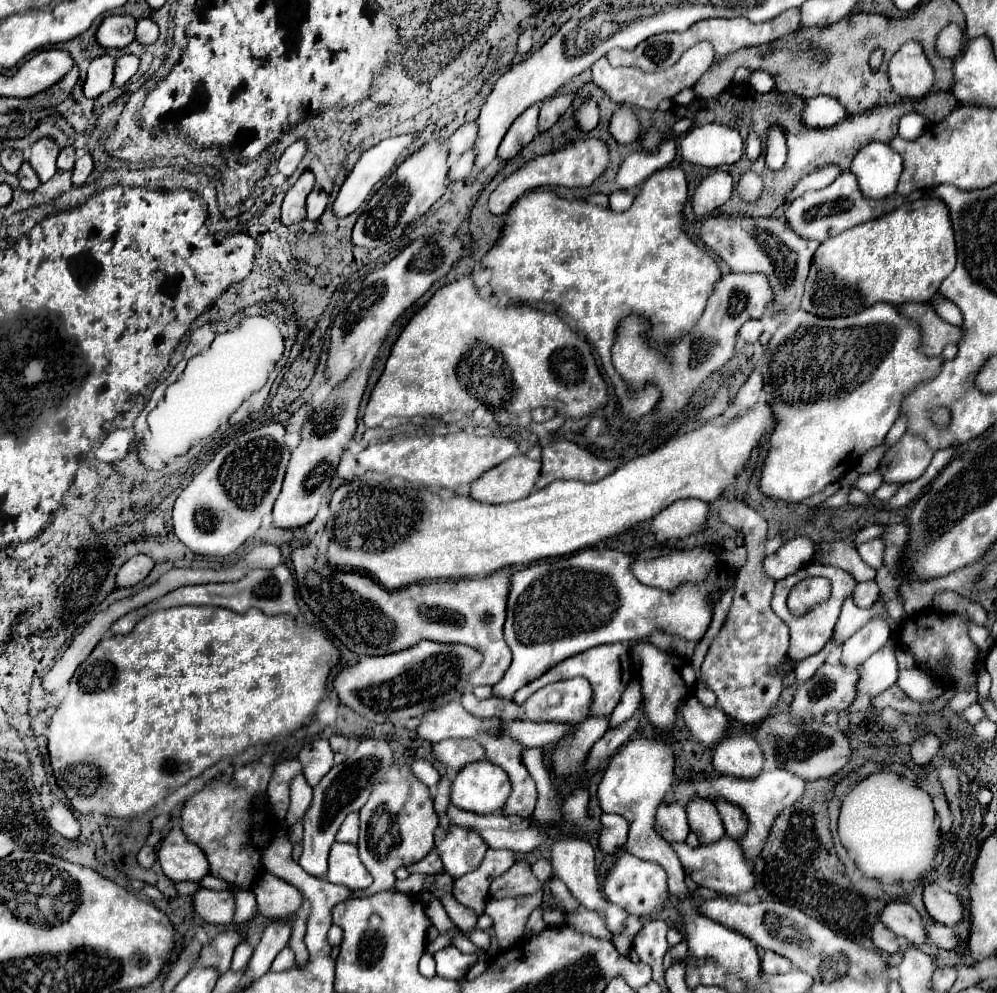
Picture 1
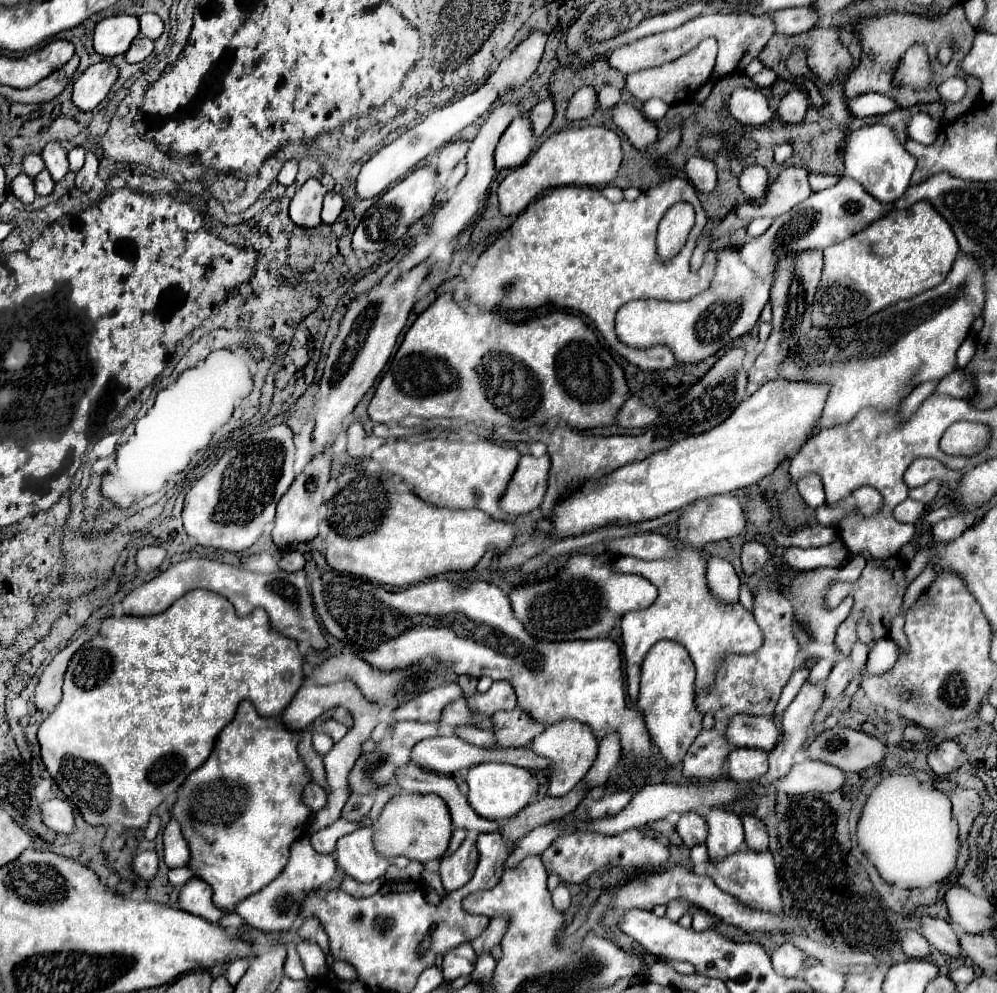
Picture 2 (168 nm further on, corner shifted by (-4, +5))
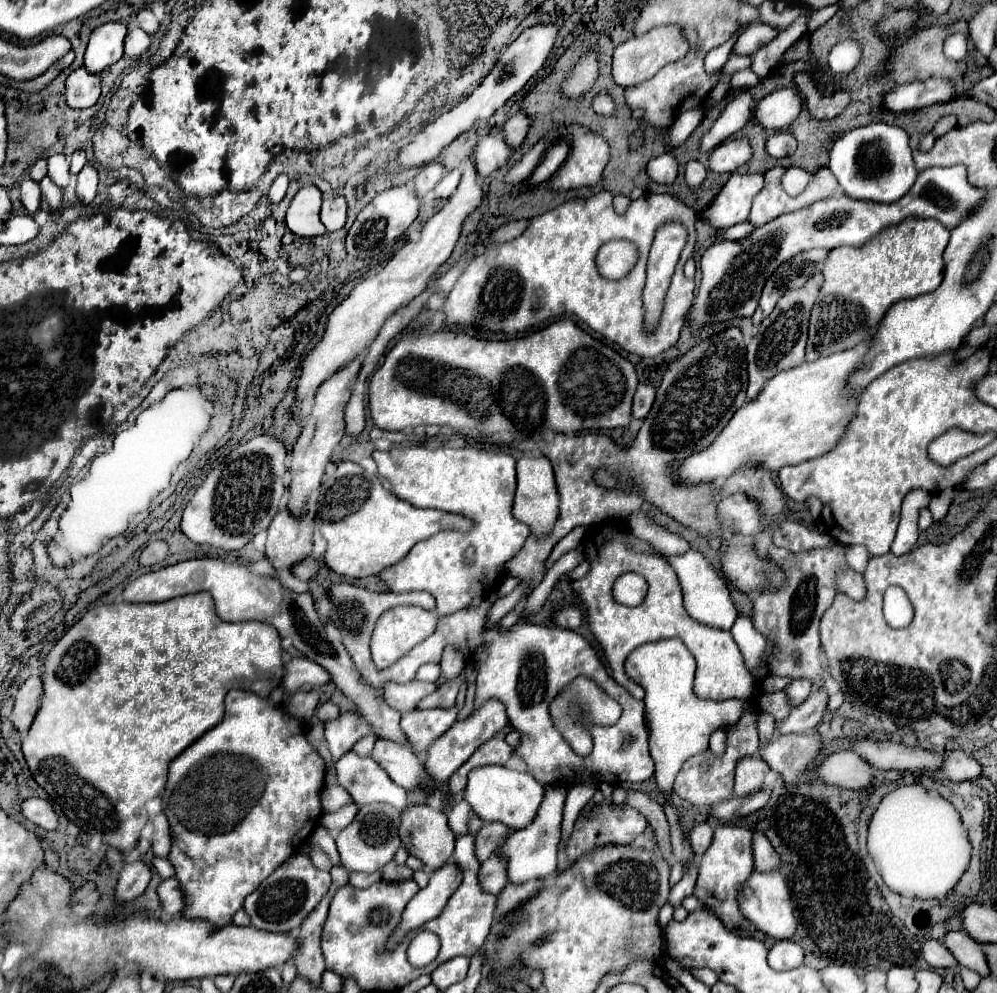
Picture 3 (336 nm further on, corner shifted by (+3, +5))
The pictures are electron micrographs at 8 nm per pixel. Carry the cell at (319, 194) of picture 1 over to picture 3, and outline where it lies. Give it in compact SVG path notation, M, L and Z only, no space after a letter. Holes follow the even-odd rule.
M333 197L333 199L323 199L321 207L321 221L327 227L327 231L337 231L345 225L345 215L347 215L347 203L343 197Z

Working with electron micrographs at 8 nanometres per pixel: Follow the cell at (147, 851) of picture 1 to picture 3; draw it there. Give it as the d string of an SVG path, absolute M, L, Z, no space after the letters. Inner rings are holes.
M137 859L133 863L123 863L121 877L117 883L117 901L131 901L139 897L151 881L151 869L145 861Z

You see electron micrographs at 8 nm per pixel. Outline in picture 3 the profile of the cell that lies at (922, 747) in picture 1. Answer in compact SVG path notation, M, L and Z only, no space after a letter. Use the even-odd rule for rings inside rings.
M959 749L957 751L951 751L945 761L943 761L943 767L941 767L941 773L949 779L949 781L969 781L973 777L979 777L981 775L981 767L979 763L967 755L967 753L961 753Z

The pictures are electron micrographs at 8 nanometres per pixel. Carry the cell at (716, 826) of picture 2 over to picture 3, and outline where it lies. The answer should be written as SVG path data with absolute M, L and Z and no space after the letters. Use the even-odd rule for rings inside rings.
M717 825L713 833L713 841L699 863L699 877L695 887L695 897L711 907L723 921L725 927L735 929L743 915L737 907L737 889L747 881L753 871L753 855L751 855L751 831L737 825Z

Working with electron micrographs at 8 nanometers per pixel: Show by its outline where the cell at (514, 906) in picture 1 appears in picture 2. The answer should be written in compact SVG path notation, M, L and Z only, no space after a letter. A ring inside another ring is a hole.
M496 917L496 919L490 919L490 925L488 929L472 941L472 947L476 951L476 955L482 955L482 953L490 953L496 945L500 945L502 941L502 935L504 935L504 929L506 929L508 921L504 921L502 917Z

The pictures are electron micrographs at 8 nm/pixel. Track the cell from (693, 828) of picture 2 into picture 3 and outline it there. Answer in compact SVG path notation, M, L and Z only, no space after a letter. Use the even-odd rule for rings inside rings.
M697 823L689 831L687 841L689 841L689 845L691 845L691 849L693 849L693 853L695 853L697 859L705 853L705 849L709 847L709 841L711 839L713 839L713 831L711 831L711 827L707 823Z

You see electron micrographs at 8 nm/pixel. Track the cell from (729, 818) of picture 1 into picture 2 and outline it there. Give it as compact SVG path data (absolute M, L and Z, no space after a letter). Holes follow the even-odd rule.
M742 815L742 825L744 825L744 833L746 833L746 845L752 851L768 851L768 831L766 825L752 817L752 815Z

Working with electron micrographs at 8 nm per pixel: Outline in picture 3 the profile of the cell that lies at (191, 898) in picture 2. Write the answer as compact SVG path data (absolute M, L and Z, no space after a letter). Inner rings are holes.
M171 877L171 879L165 879L159 889L159 899L161 899L161 905L163 905L163 911L171 917L175 915L181 915L185 911L185 893L181 889L181 883Z

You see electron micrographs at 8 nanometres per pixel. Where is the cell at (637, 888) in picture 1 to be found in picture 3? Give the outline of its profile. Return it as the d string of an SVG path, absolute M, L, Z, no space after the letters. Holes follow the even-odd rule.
M597 805L595 807L595 817L593 819L577 819L575 821L575 829L567 841L567 859L569 865L573 865L579 857L583 857L585 853L591 853L593 849L605 847L605 845L631 845L647 827L647 821L643 815L639 815L635 809L627 807L627 805Z

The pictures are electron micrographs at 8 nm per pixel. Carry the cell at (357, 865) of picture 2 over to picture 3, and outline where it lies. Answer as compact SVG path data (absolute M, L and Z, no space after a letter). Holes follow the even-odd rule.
M365 805L359 809L355 821L347 825L335 839L337 851L341 855L341 865L353 873L373 873L387 865L395 851L399 849L401 841L397 837L397 823L399 823L399 811L391 805Z

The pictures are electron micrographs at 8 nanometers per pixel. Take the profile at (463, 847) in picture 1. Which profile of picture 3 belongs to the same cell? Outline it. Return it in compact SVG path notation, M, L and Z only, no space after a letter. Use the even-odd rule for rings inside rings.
M449 861L449 863L441 865L439 869L435 869L435 871L431 873L431 879L429 879L427 887L421 889L421 891L409 901L409 905L405 907L403 919L401 919L399 927L395 929L393 937L389 939L389 945L387 945L387 947L393 949L393 947L401 941L401 937L403 937L405 933L421 927L421 925L427 923L429 919L435 919L435 917L443 911L447 899L449 899L449 897L455 893L455 889L461 885L461 881L463 881L463 871L461 871L459 865L453 863L453 861Z

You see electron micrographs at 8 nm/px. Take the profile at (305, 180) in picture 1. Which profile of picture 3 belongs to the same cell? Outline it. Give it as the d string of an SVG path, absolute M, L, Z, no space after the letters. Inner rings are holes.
M303 185L293 197L287 209L287 227L299 237L317 237L327 229L319 221L321 209L321 191L315 185Z

